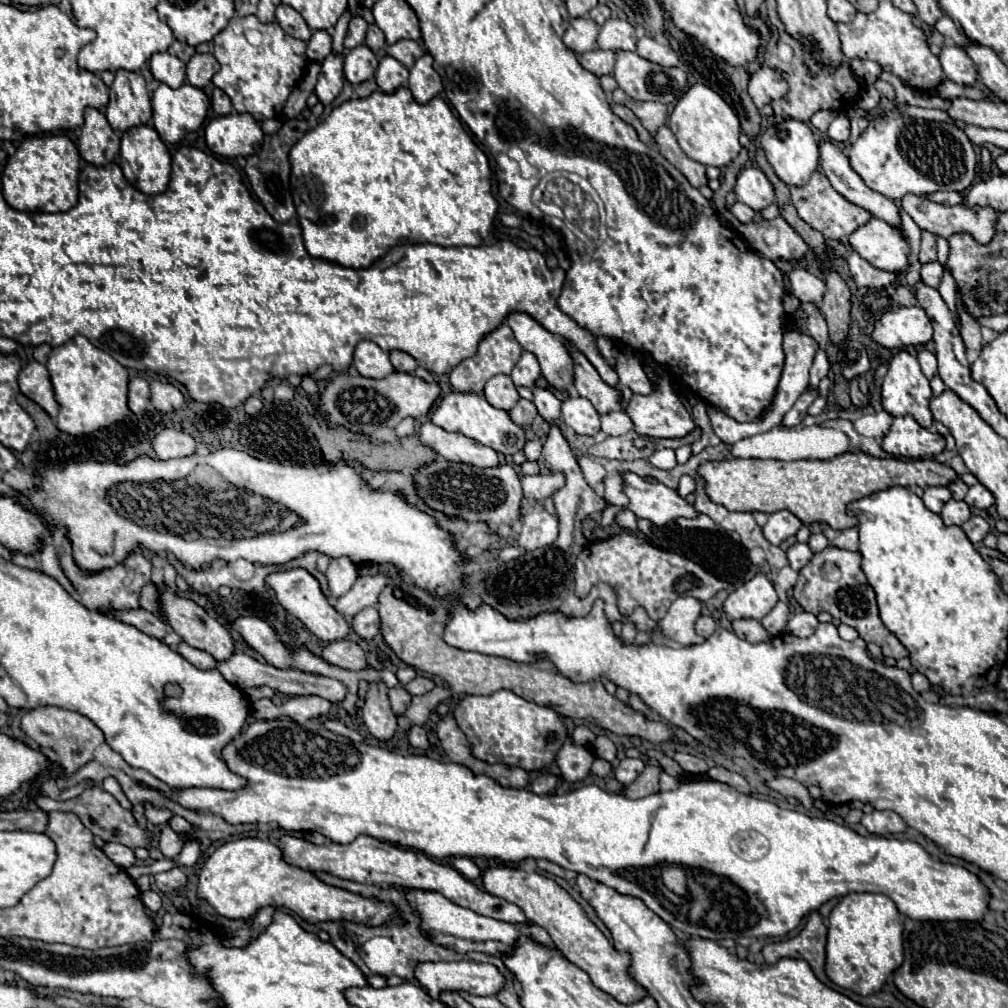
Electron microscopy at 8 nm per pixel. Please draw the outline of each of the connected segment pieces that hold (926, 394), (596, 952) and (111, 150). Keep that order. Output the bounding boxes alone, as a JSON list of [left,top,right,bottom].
[[882,350,932,428],[482,866,648,1004],[78,108,120,166]]

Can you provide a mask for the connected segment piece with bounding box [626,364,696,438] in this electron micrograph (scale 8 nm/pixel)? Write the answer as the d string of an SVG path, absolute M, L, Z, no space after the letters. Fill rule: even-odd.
M648 364L643 366L648 378L652 380L652 394L648 396L640 396L634 394L632 400L628 402L626 412L630 414L632 422L634 422L634 430L642 436L650 436L650 438L684 438L686 434L690 434L692 430L696 430L694 420L690 418L688 410L682 406L682 402L678 400L678 396L674 394L671 379L669 377L660 377L655 374Z

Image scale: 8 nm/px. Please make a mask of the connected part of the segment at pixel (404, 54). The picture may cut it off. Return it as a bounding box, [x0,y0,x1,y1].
[386,40,424,68]

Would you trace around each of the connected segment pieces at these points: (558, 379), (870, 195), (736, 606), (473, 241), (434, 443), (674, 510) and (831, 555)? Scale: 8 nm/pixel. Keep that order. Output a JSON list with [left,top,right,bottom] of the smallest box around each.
[[506,312,574,390],[818,140,900,226],[724,574,778,620],[290,88,498,268],[418,422,500,468],[601,472,700,527],[794,546,908,658]]

